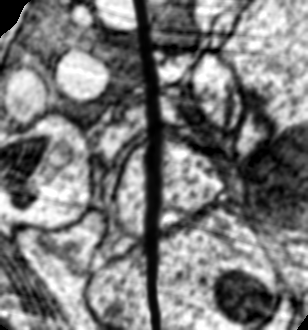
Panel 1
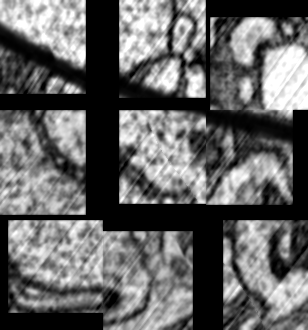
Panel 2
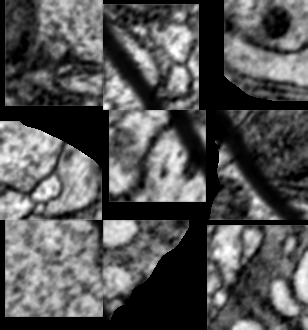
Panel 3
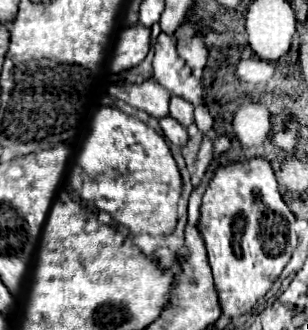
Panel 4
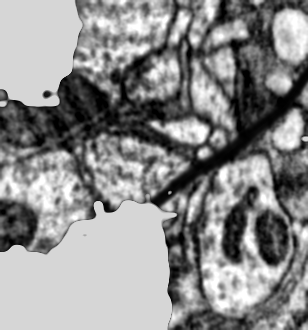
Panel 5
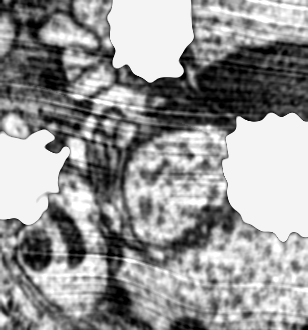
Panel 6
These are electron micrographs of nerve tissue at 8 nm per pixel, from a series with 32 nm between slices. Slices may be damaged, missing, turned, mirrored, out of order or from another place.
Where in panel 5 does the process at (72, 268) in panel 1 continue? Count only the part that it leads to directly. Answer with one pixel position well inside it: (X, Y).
(183, 299)

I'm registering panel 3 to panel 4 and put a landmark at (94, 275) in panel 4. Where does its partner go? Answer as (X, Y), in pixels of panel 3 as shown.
(70, 309)

